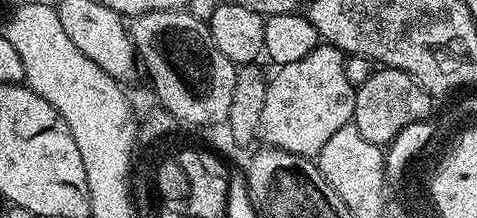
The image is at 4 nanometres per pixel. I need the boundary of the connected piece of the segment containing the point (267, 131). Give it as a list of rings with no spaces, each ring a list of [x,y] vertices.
[[[321,42],[306,58],[299,62],[279,65],[276,77],[267,81],[266,106],[262,106],[262,140],[265,145],[281,148],[292,154],[309,158],[319,157],[322,146],[326,146],[331,136],[342,126],[352,123],[357,85],[346,78],[345,53],[332,44]]]

